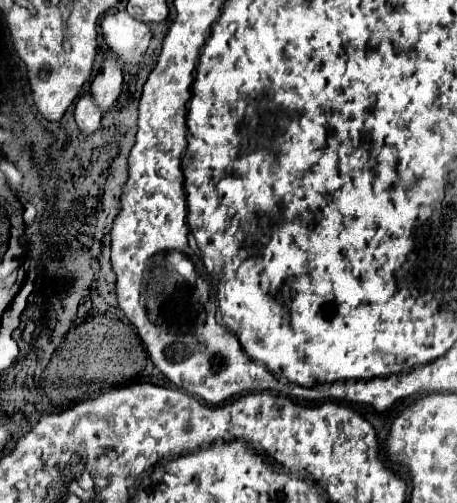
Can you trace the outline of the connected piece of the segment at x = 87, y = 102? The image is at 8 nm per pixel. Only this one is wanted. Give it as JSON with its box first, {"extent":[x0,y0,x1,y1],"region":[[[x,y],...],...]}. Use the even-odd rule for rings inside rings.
{"extent":[75,93,103,135],"region":[[[89,93],[81,95],[75,105],[75,121],[81,133],[91,135],[93,131],[97,131],[101,125],[101,117],[103,117],[103,111],[99,109],[99,105],[95,105],[95,99]]]}

